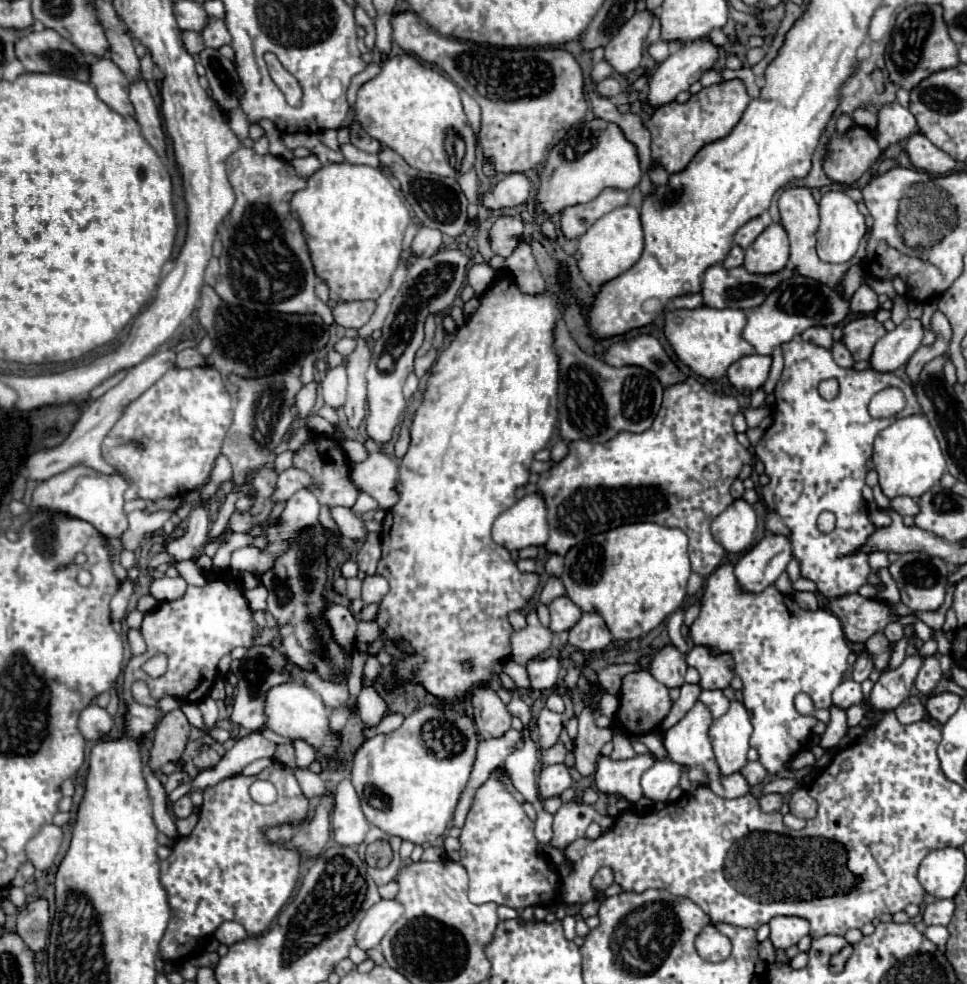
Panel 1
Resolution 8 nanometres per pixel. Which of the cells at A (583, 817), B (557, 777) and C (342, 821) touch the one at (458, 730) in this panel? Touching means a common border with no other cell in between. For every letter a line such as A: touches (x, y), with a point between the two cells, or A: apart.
A: apart
B: apart
C: touches (359, 800)

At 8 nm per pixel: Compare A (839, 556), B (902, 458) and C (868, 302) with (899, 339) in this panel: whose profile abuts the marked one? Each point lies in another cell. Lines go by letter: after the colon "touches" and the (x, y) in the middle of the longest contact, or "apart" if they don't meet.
A: touches (882, 371)
B: apart
C: apart

